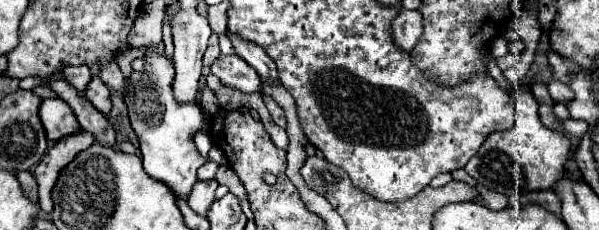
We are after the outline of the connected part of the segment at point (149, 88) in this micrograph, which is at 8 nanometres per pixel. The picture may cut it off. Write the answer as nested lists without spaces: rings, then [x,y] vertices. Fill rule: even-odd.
[[[156,48],[144,50],[144,68],[134,70],[124,82],[124,102],[128,106],[130,124],[138,136],[144,170],[168,184],[178,196],[188,196],[190,188],[196,182],[196,170],[206,164],[206,156],[202,156],[192,140],[192,136],[204,128],[204,112],[198,102],[178,102],[172,94],[174,80],[174,64]]]

